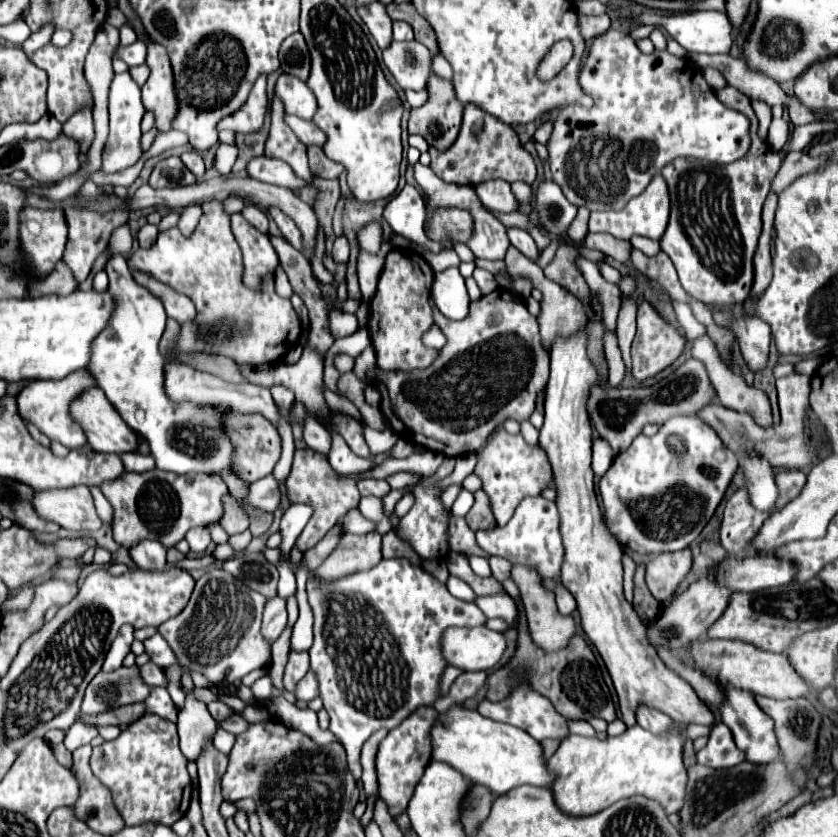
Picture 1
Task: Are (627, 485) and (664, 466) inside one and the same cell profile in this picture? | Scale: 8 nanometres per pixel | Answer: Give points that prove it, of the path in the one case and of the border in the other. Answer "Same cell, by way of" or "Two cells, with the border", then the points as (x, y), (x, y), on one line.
Same cell, by way of (647, 488)

